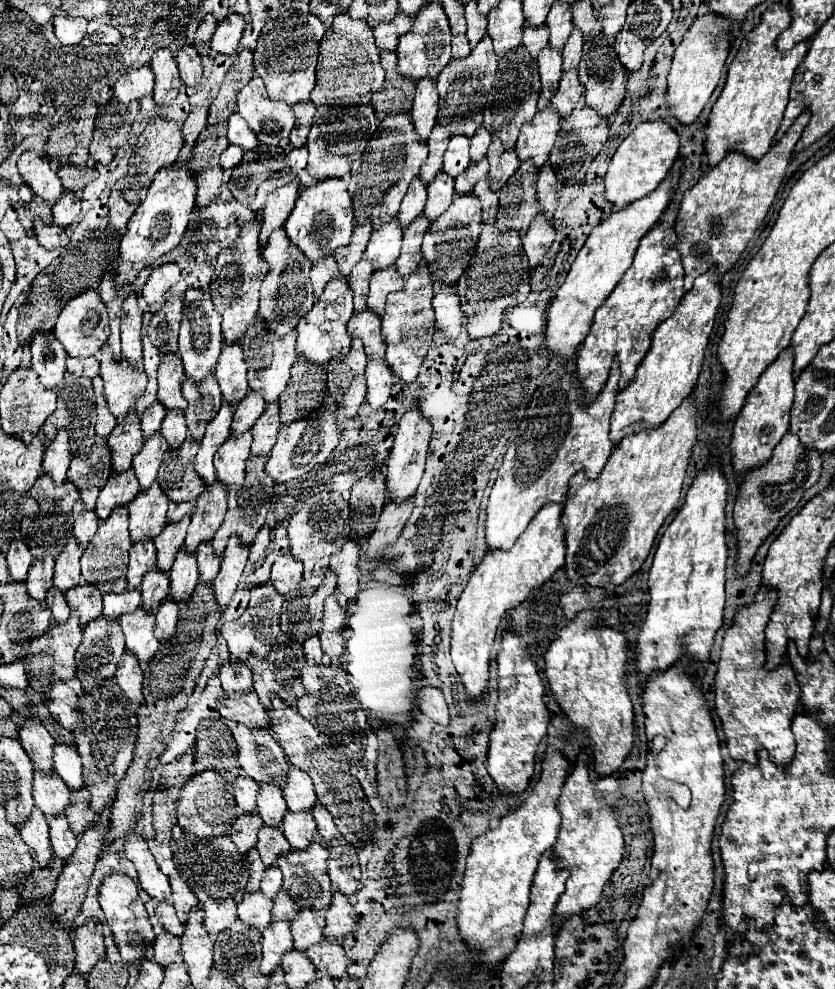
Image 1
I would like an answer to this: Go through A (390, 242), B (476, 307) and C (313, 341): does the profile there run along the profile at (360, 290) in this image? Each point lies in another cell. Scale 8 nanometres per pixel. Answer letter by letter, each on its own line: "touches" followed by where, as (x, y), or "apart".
A: touches (369, 260)
B: apart
C: touches (352, 292)

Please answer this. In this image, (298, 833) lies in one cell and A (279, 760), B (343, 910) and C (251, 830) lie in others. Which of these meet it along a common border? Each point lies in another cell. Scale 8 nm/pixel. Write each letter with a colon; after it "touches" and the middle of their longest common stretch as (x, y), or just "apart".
A: apart
B: apart
C: apart

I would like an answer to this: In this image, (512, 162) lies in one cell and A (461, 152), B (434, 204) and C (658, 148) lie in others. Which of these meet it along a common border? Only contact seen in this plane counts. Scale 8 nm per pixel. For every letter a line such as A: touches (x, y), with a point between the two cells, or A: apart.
A: apart
B: apart
C: apart

